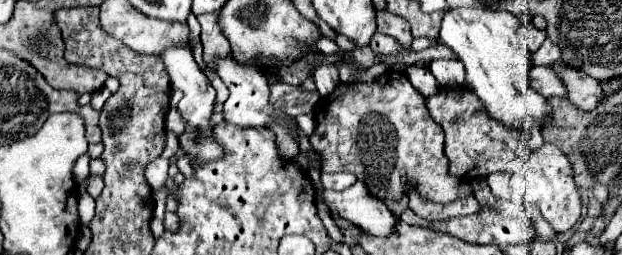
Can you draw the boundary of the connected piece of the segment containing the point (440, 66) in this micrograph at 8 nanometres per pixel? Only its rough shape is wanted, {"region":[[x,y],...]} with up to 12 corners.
{"region":[[436,59],[428,69],[442,87],[464,85],[458,59]]}

